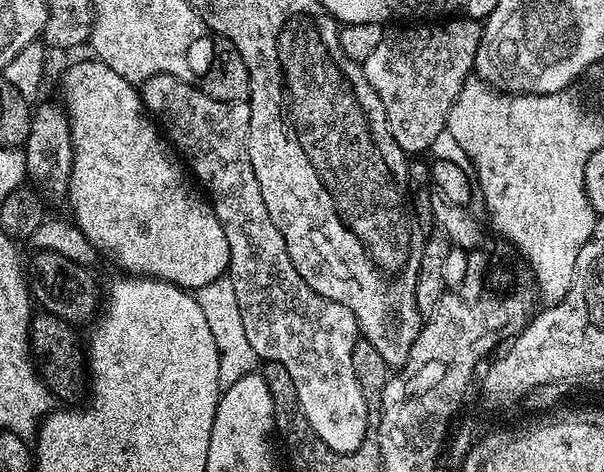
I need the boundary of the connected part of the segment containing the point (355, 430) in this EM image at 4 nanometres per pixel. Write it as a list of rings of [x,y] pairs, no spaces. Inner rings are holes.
[[[169,74],[150,76],[139,87],[139,92],[145,110],[158,123],[175,153],[186,163],[191,177],[202,187],[222,224],[222,232],[226,232],[226,244],[230,244],[230,264],[226,277],[234,284],[234,296],[238,296],[238,312],[242,312],[242,328],[246,328],[250,348],[254,348],[257,359],[277,362],[286,368],[286,372],[290,372],[290,380],[294,380],[294,388],[298,392],[300,410],[322,444],[334,448],[334,452],[352,454],[370,434],[370,407],[358,384],[354,368],[354,344],[360,338],[360,329],[350,308],[314,292],[314,288],[310,288],[310,284],[298,276],[290,260],[290,252],[286,252],[282,232],[278,232],[270,220],[266,200],[262,200],[262,188],[258,188],[258,176],[254,176],[254,168],[250,164],[250,108],[247,101],[214,100],[203,94],[191,81]]]

